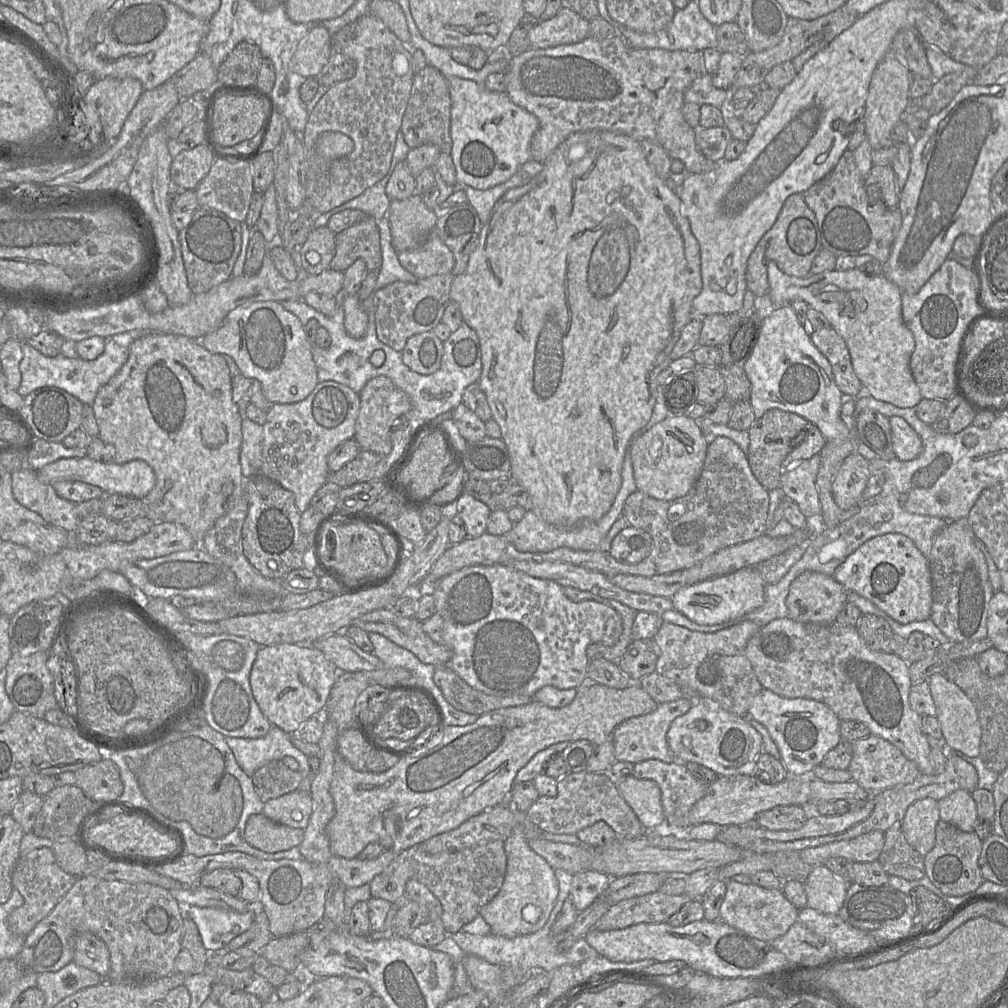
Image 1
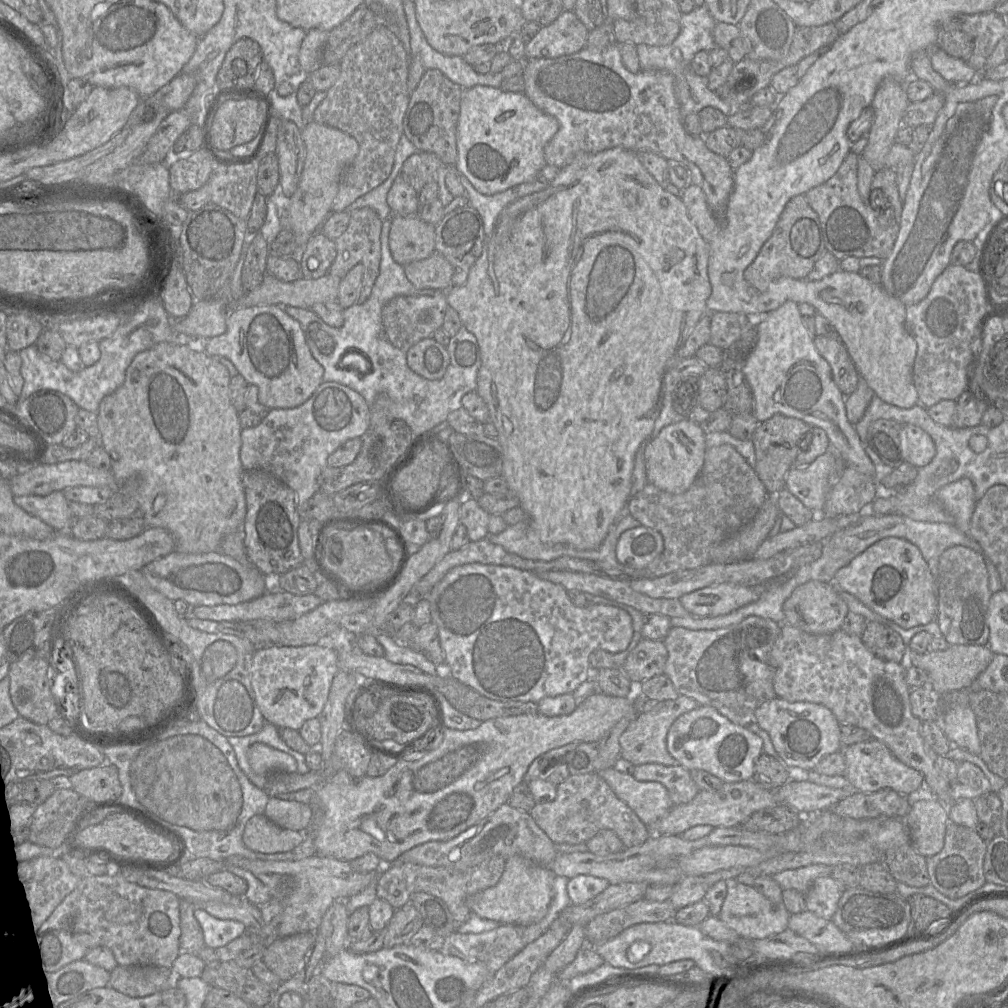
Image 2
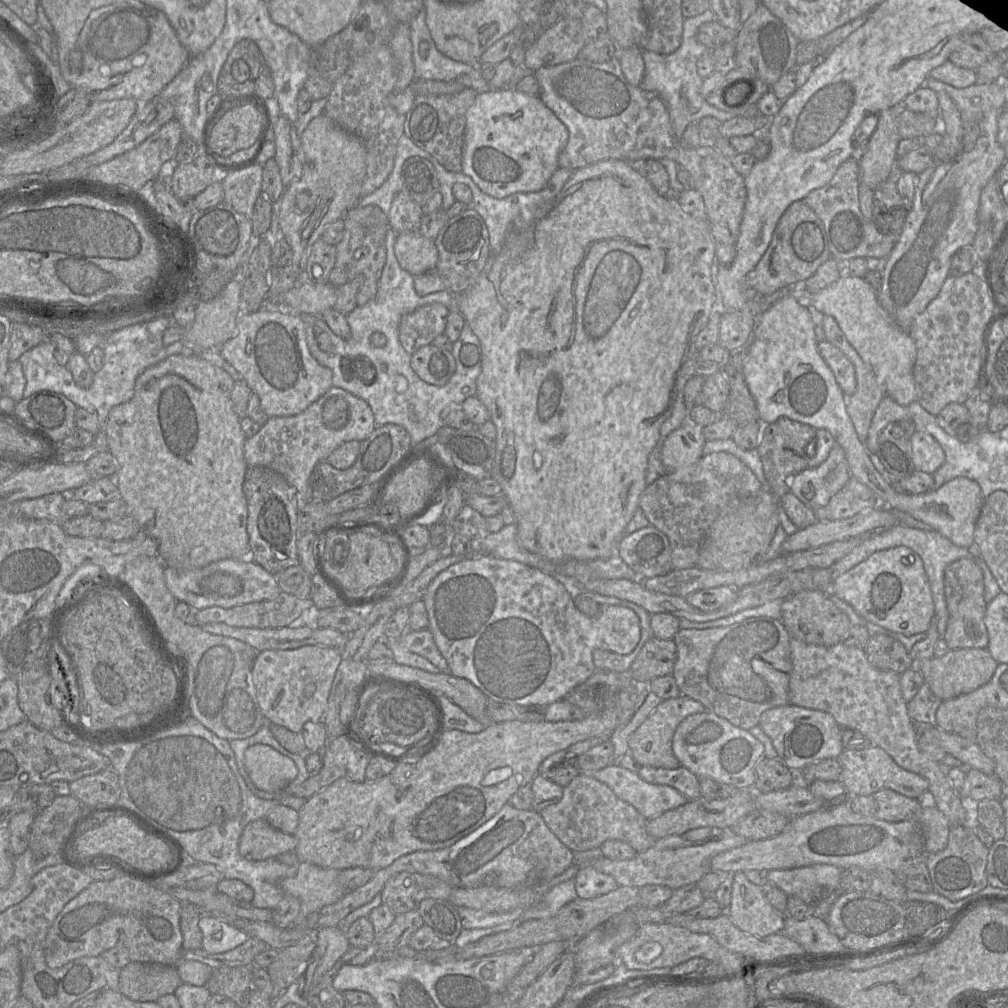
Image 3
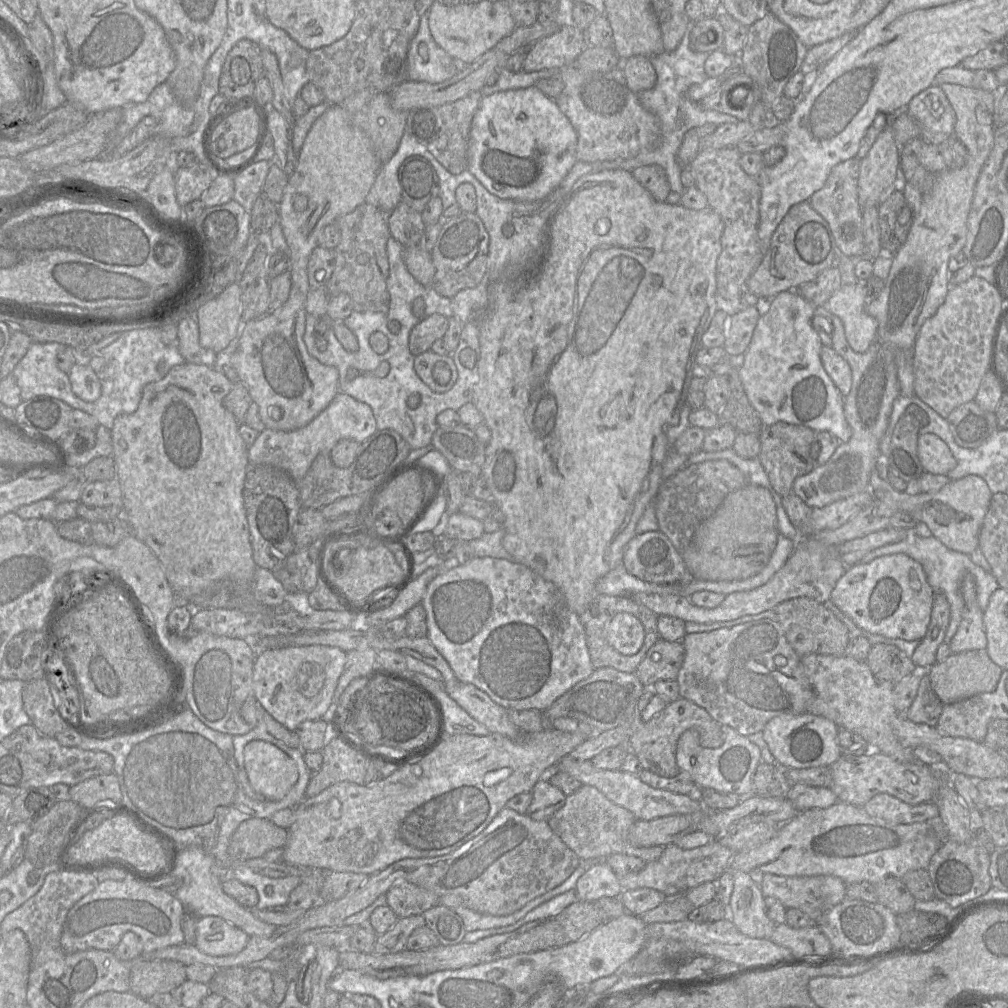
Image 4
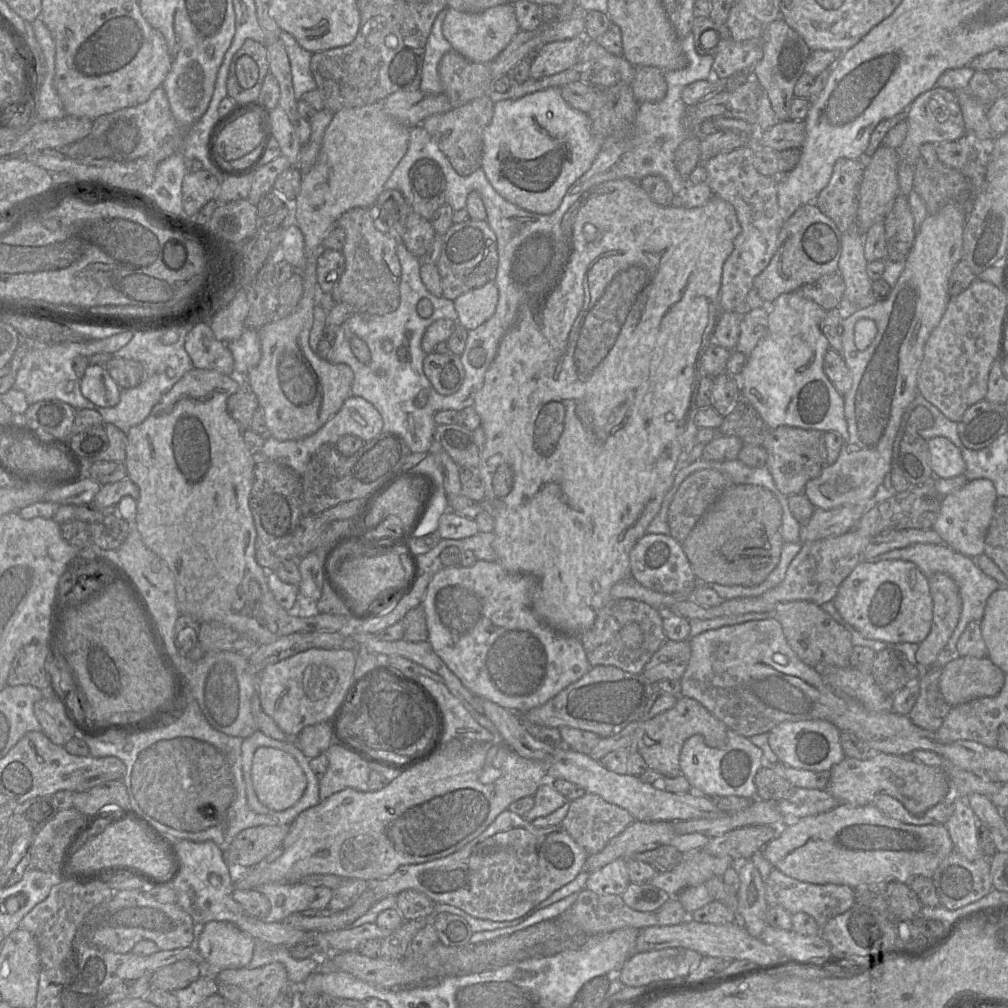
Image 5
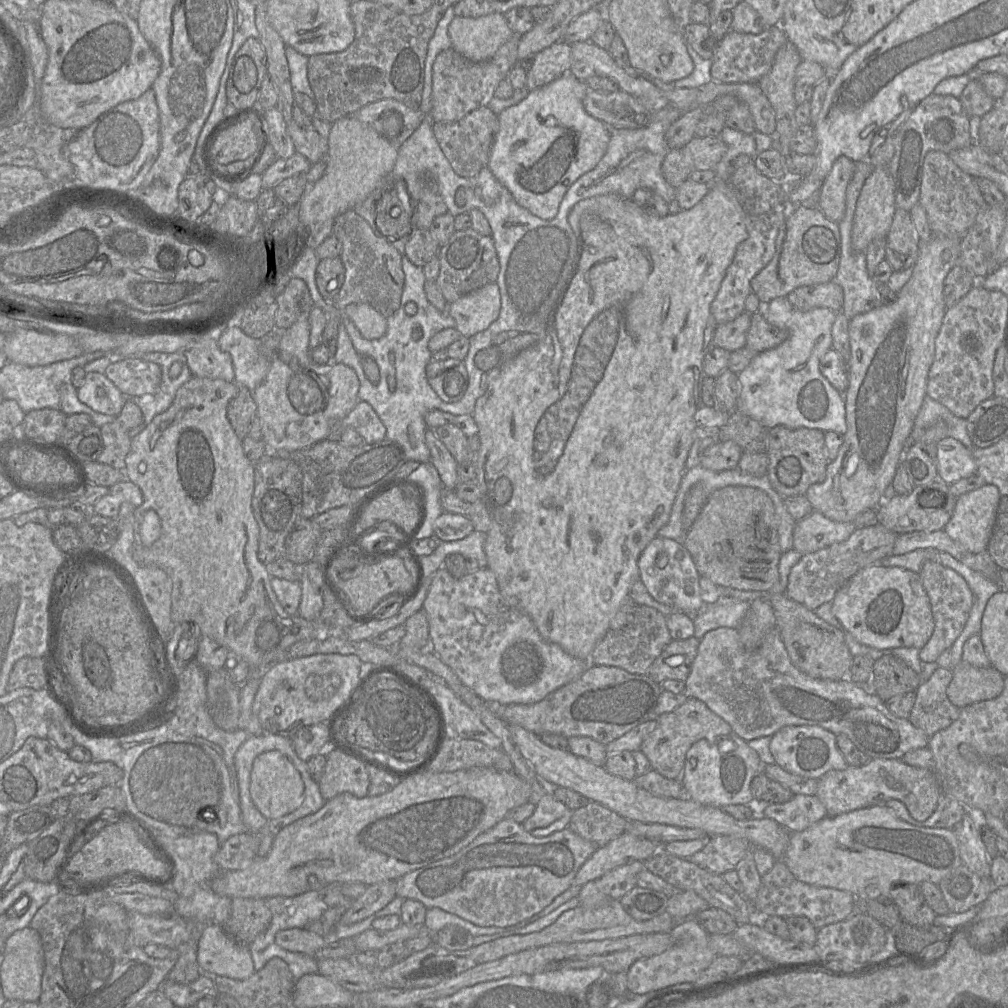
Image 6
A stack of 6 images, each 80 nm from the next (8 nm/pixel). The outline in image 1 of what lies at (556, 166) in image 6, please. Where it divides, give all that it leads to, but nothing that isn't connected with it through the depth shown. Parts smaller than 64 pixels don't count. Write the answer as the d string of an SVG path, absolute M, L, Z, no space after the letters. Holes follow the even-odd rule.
M446 76L451 96L452 138L451 157L455 166L457 184L486 190L510 179L519 167L531 160L531 140L539 127L538 119L526 109L516 105L506 92L492 92L472 80Z

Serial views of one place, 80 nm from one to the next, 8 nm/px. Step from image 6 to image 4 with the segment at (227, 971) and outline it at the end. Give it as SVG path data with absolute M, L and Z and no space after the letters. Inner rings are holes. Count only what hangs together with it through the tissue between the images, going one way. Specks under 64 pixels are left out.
M204 916L197 921L195 946L211 956L227 956L241 952L250 937L243 930L216 916Z

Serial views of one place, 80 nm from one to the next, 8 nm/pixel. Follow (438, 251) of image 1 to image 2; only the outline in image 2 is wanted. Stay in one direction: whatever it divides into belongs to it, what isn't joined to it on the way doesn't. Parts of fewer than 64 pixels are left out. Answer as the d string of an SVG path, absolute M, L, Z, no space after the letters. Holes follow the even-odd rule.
M436 250L428 258L411 262L404 266L409 281L417 289L436 289L448 291L452 286L454 268Z

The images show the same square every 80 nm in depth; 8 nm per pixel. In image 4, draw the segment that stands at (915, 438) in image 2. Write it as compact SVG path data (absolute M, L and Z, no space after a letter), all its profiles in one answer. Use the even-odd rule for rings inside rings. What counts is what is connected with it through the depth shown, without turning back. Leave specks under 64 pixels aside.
M932 433L919 435L917 452L925 472L947 475L957 465L948 445Z

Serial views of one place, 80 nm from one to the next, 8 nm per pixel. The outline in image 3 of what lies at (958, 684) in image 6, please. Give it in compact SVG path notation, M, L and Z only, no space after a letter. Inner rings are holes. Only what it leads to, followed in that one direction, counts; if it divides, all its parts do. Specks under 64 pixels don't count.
M983 648L950 649L941 657L913 661L913 668L922 674L924 682L941 701L972 692L985 685L994 675L997 665L998 662L988 649Z

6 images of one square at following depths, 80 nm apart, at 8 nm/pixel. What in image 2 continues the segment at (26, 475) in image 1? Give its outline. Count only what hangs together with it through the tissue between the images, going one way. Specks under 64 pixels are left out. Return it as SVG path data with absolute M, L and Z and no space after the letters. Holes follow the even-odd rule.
M54 491L46 496L13 496L13 501L27 513L51 526L55 532L70 534L75 517L62 491Z

